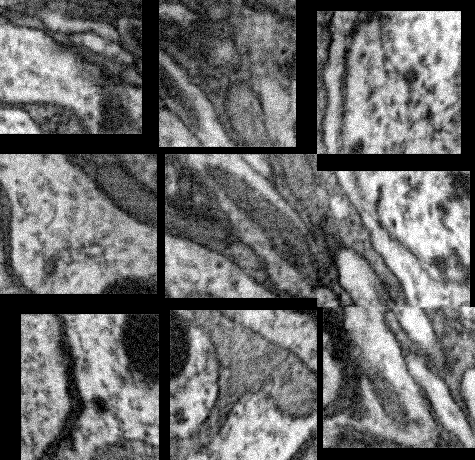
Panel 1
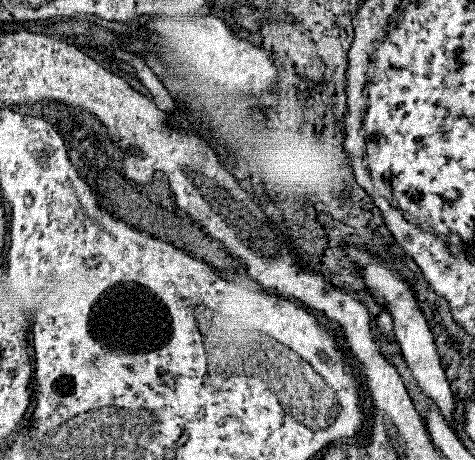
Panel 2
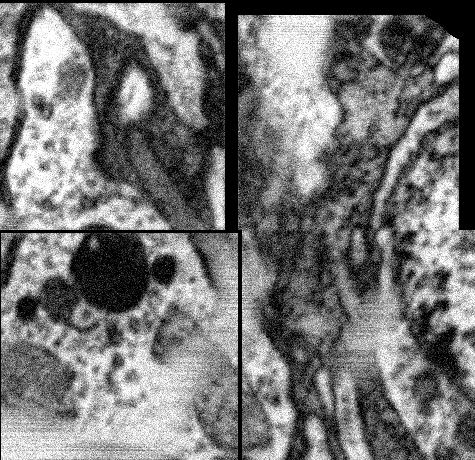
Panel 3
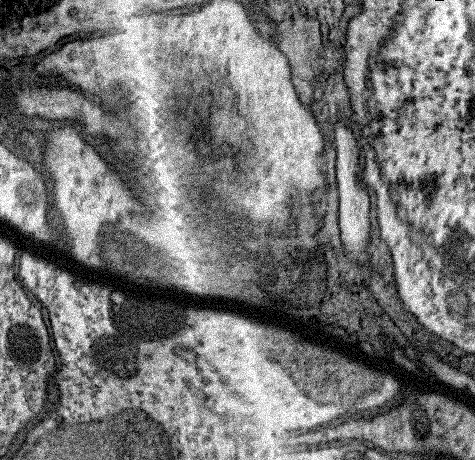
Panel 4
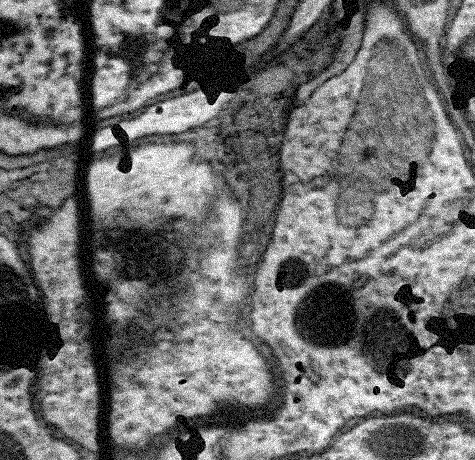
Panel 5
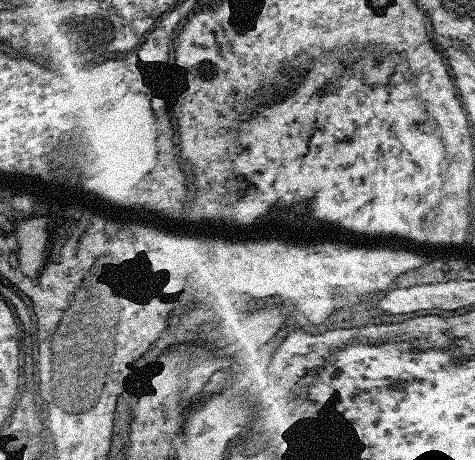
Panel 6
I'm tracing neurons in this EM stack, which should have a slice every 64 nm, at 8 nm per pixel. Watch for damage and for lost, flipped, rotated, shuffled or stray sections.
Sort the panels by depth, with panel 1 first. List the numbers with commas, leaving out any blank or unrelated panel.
1, 2, 3, 4, 5, 6

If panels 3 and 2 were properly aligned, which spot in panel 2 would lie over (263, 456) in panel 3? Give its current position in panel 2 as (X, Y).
(356, 433)

